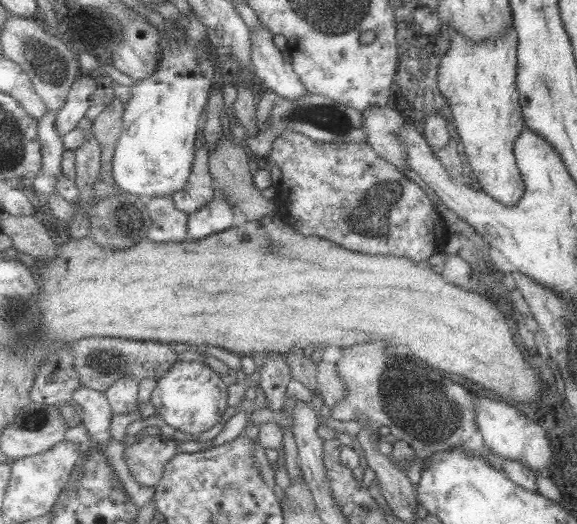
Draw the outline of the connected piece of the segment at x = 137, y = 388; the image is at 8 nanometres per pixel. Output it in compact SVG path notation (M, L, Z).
M126 375L112 385L107 395L115 414L134 413L141 404L141 381Z

